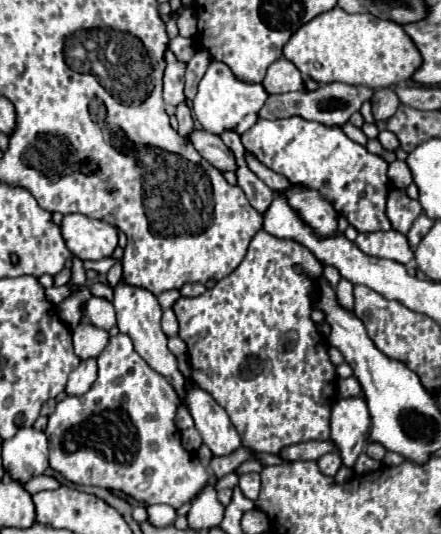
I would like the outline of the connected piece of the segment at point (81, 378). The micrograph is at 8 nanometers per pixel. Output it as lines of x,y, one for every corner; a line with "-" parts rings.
93,358
81,362
69,374
69,380
67,380
67,386
65,386
65,394
81,396
81,394
85,394
91,388
91,382
95,382
95,360

